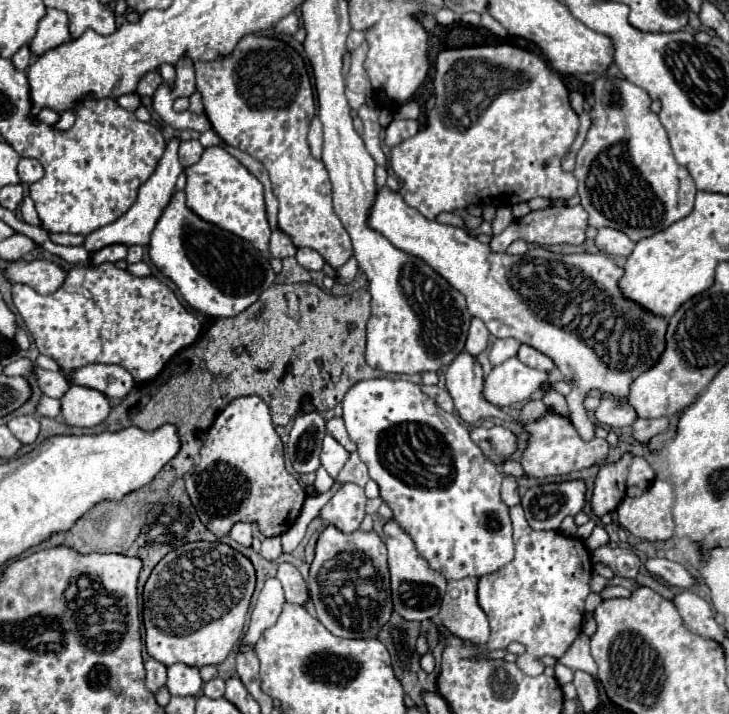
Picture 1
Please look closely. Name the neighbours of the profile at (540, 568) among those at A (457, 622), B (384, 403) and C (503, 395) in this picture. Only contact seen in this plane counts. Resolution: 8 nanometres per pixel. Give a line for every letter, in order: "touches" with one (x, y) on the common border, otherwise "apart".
A: touches (483, 612)
B: touches (513, 546)
C: apart

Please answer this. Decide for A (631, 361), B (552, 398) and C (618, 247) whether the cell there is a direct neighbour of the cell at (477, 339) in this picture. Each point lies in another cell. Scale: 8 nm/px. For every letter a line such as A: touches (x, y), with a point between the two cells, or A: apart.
A: touches (484, 323)
B: apart
C: apart

